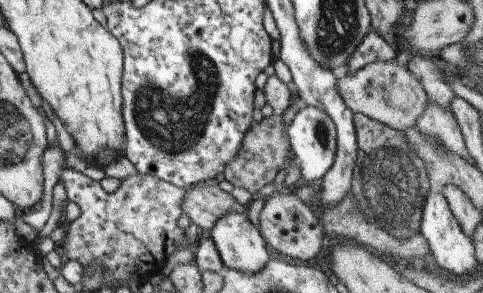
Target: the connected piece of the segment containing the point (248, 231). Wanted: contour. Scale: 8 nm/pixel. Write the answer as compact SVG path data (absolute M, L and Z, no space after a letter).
M226 213L219 217L216 224L204 235L209 236L218 251L224 270L234 269L245 275L259 273L269 261L264 247L265 240L258 230L248 221L245 214Z

